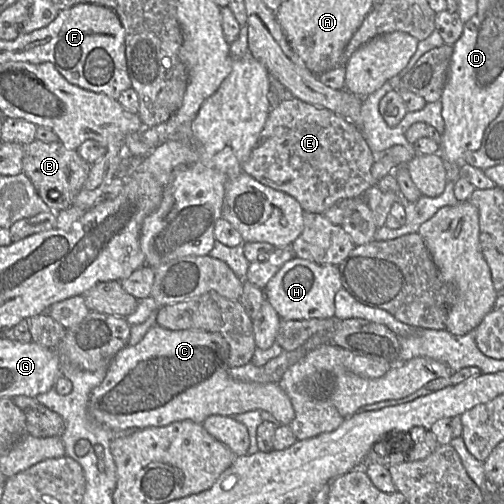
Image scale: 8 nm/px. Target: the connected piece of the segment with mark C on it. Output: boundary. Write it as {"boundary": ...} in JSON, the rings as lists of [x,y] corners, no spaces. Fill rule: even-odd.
{"boundary":[[[155,324],[138,344],[127,345],[114,356],[103,381],[91,392],[88,412],[97,423],[113,430],[166,426],[181,420],[202,423],[211,415],[234,416],[256,409],[268,411],[281,425],[289,425],[295,411],[279,383],[233,378],[229,374],[229,352],[228,343],[219,333],[201,329],[170,330]]]}

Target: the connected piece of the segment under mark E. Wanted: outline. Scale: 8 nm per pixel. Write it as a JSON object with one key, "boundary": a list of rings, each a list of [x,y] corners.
{"boundary":[[[292,97],[271,108],[243,170],[260,183],[294,197],[305,212],[324,214],[335,203],[360,197],[376,185],[371,173],[375,156],[349,120]]]}

